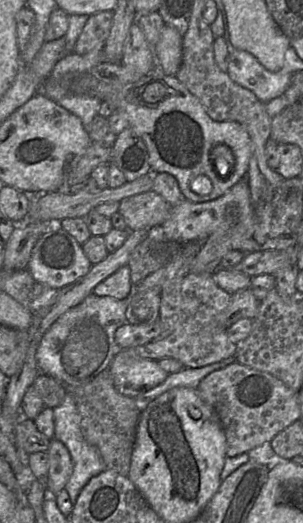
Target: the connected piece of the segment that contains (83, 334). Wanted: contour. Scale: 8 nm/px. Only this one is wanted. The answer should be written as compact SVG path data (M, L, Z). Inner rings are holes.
M91 293L68 309L50 326L39 342L36 360L40 373L56 379L64 386L80 386L108 369L119 351L115 332L127 323L126 309L131 299L115 299Z

